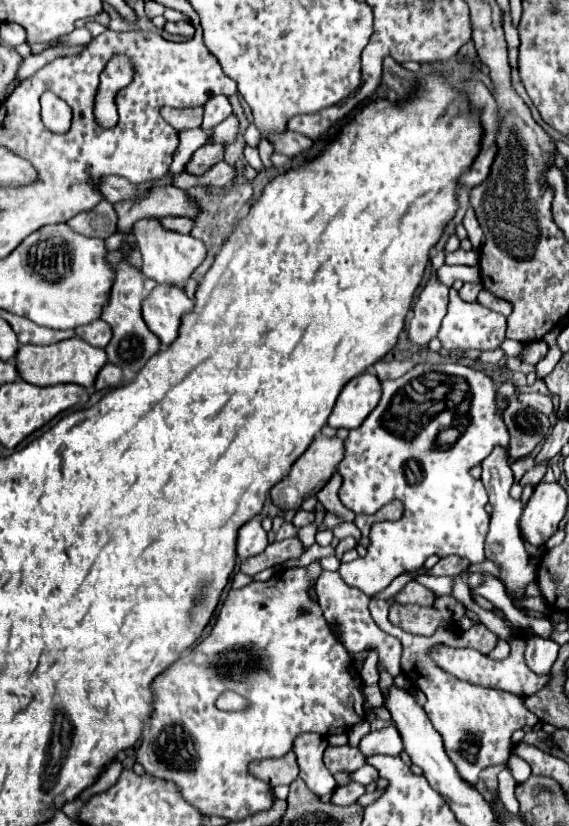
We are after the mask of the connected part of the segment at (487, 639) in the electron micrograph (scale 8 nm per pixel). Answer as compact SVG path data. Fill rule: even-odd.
M374 598L370 600L370 614L372 614L374 622L386 634L396 636L404 646L404 654L402 654L404 674L426 694L428 700L424 704L424 710L428 712L428 718L432 720L438 734L442 736L446 754L454 762L460 776L464 780L468 780L468 784L476 786L480 770L484 770L486 766L492 766L492 764L502 764L510 758L512 732L524 728L526 724L534 726L538 722L538 718L532 712L528 712L528 708L522 704L520 696L516 696L516 694L510 694L504 690L492 690L492 688L484 688L484 686L476 686L476 684L464 684L458 678L438 678L438 668L436 668L434 660L428 656L436 644L454 646L454 648L474 648L482 654L488 654L494 650L498 636L492 634L482 624L466 630L460 638L456 638L454 630L446 630L446 628L440 628L434 636L414 636L394 624L390 624L389 610L390 602L388 600L374 600Z

